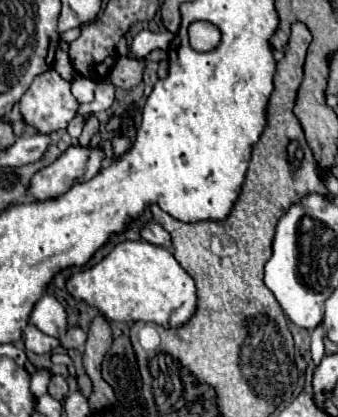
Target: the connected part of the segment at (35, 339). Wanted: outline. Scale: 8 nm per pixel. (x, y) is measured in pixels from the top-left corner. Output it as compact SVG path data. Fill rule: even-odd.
M33 323L27 325L23 339L25 339L25 347L31 349L31 351L35 351L35 353L51 353L53 349L59 347L59 339L45 335Z

